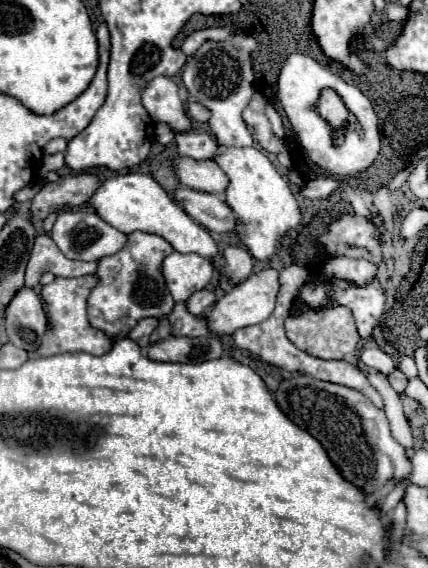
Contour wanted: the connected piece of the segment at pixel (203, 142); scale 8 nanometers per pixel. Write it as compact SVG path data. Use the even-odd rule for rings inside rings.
M176 133L176 147L180 157L212 159L218 143L208 133Z

